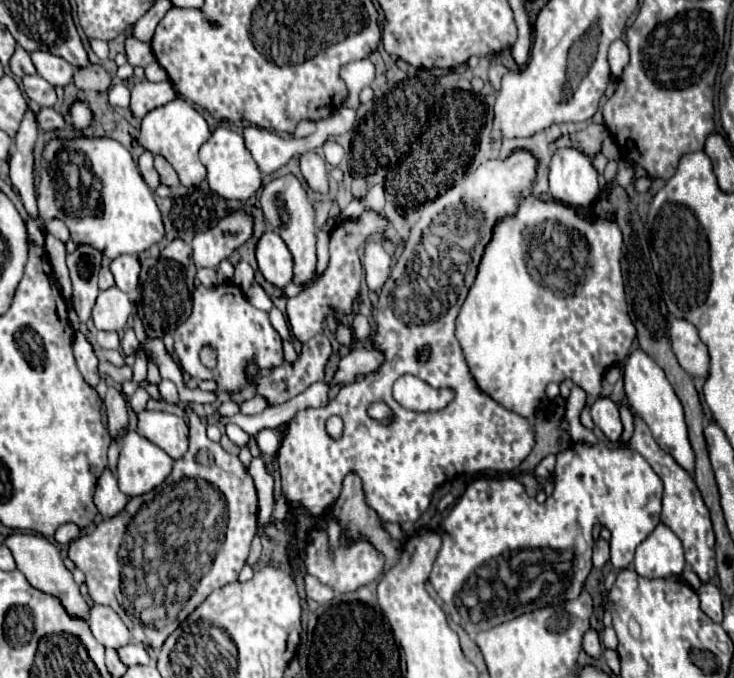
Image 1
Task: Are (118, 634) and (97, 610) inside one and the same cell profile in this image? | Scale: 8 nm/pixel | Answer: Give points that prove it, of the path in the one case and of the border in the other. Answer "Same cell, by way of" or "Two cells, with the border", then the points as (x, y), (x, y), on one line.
Same cell, by way of (107, 624)

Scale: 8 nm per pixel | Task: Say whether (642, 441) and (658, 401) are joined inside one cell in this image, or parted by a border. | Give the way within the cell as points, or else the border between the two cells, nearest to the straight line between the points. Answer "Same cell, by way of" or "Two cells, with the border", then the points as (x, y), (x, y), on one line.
Two cells, with the border (635, 416), (643, 419), (644, 423), (648, 425), (652, 435), (655, 437), (656, 443), (664, 451), (671, 454), (688, 473), (693, 474)

